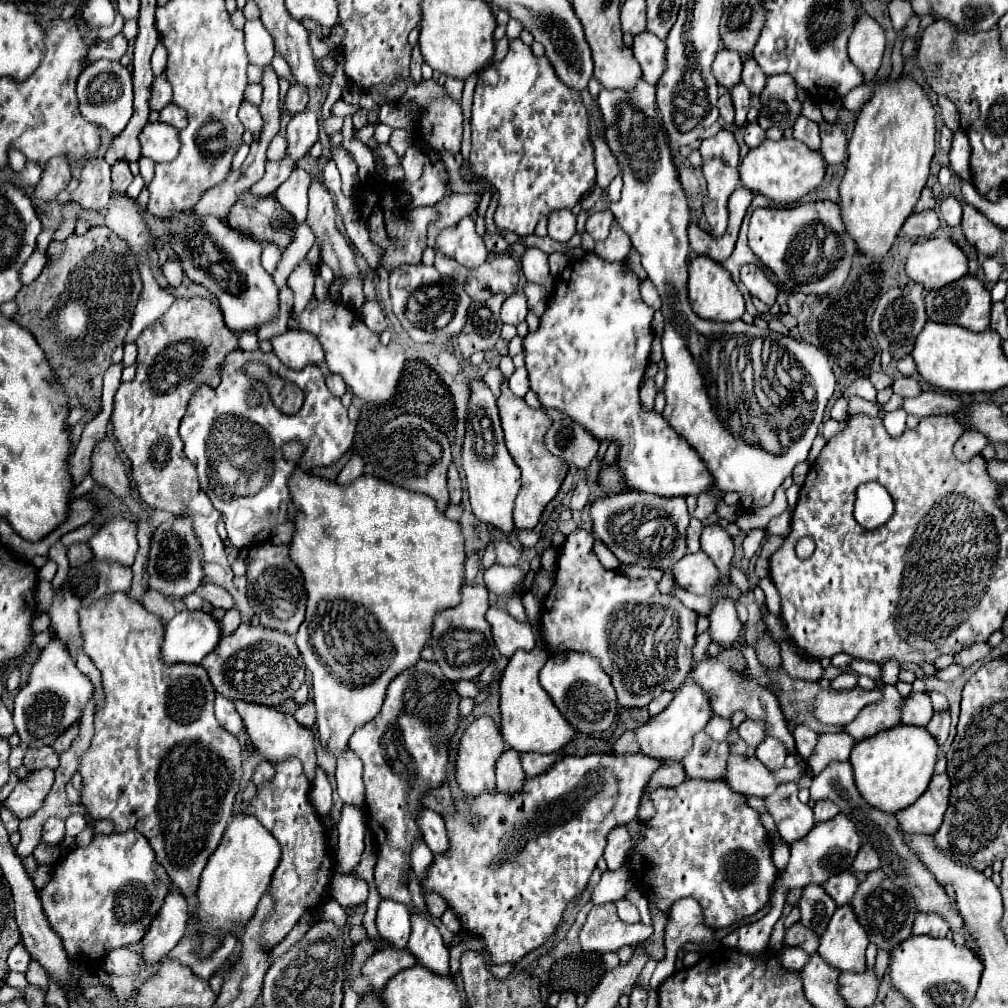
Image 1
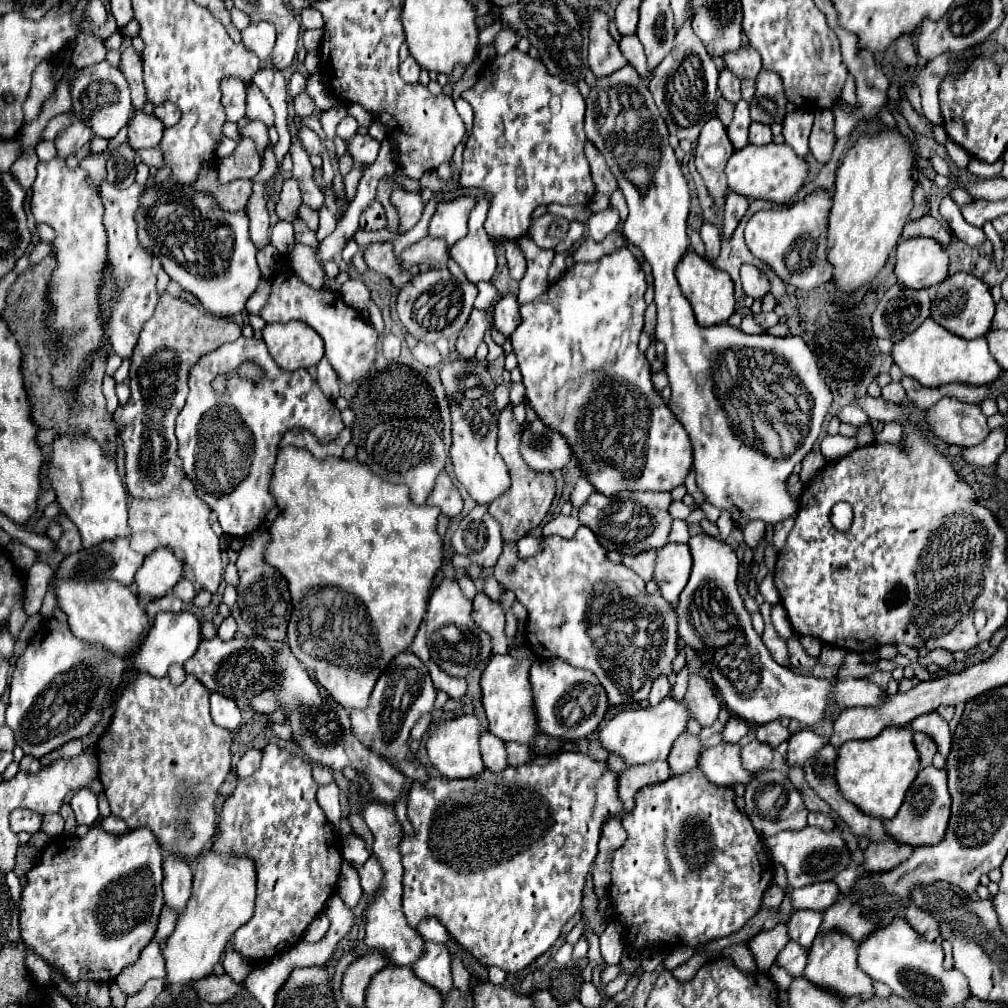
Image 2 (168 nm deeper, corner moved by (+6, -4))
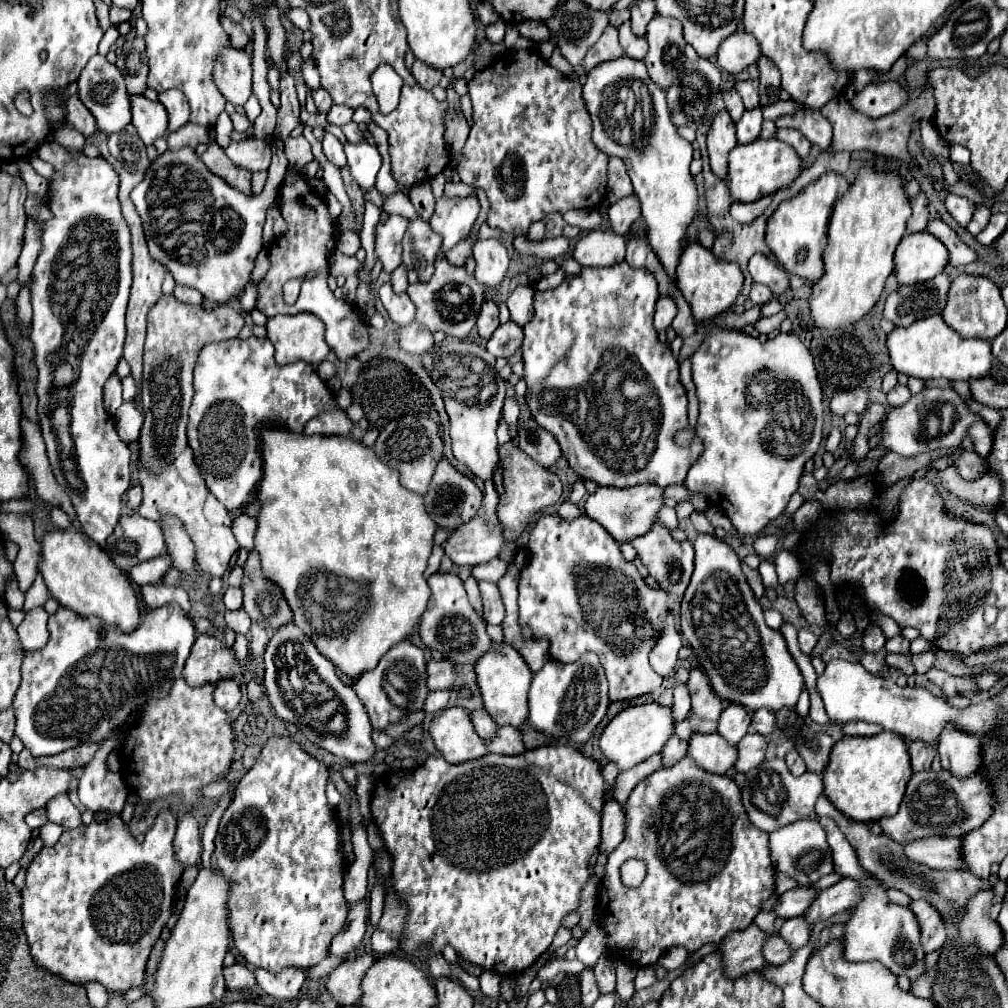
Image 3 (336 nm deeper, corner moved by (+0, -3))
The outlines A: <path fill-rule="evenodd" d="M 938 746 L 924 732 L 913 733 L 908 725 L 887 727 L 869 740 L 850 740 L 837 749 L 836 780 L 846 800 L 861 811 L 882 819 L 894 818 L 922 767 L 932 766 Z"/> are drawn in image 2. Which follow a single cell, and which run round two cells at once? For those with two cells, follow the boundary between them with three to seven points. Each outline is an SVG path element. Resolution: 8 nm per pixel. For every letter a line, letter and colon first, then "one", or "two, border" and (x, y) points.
A: two, border (913, 733), (911, 741), (918, 754), (921, 767)

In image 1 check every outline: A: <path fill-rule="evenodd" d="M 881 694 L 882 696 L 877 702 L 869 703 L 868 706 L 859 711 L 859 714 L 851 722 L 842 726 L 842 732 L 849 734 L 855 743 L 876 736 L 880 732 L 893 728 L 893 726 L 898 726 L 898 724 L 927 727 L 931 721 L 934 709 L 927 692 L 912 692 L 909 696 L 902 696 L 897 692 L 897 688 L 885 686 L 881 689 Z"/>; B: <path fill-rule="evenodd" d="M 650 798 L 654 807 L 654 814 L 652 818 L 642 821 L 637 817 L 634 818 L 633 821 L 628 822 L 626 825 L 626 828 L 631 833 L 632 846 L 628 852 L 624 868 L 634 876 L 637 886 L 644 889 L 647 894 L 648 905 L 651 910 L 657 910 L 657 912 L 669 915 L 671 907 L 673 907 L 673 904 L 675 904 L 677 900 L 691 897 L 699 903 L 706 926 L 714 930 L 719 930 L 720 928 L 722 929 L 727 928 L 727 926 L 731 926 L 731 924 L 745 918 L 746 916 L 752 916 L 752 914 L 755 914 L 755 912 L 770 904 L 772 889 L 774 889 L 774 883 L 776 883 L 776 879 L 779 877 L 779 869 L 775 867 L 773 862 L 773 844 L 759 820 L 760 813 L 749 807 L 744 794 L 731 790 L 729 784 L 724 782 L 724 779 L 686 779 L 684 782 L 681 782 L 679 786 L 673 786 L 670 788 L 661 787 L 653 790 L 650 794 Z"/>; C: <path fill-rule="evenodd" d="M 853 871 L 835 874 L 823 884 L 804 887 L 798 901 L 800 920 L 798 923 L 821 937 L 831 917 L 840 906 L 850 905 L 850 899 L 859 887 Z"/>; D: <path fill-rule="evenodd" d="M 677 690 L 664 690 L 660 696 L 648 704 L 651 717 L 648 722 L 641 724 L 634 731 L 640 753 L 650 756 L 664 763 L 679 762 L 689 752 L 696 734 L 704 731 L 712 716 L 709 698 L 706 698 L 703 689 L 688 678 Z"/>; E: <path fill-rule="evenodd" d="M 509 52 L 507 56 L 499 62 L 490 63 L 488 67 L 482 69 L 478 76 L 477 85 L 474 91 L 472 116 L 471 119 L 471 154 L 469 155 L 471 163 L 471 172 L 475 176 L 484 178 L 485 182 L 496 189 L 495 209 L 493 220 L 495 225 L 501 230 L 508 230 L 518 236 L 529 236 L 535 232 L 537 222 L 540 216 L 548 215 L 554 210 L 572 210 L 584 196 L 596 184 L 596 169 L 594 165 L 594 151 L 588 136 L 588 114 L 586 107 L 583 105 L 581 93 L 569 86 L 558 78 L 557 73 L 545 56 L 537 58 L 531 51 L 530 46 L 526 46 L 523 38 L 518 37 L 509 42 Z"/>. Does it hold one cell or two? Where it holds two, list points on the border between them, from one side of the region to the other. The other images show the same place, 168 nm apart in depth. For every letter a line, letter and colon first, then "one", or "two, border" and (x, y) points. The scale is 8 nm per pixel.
A: two, border (908, 696), (900, 708), (900, 720), (902, 722)
B: one
C: two, border (820, 884), (829, 896), (837, 907)
D: two, border (674, 692), (665, 707), (651, 716)
E: one

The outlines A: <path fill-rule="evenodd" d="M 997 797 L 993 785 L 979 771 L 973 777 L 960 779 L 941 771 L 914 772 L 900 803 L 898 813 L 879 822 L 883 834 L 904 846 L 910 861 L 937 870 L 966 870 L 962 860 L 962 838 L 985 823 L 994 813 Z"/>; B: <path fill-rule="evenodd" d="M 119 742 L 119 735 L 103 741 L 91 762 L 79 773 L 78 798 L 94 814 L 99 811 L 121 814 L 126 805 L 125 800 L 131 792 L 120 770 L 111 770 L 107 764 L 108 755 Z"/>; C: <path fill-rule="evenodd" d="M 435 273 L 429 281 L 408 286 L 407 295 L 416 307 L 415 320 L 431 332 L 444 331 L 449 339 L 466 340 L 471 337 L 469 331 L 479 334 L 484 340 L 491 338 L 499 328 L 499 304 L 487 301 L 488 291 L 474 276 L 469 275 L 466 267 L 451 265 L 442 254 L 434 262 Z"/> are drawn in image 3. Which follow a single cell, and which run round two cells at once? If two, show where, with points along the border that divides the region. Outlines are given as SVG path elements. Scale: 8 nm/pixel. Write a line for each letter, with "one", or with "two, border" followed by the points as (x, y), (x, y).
A: two, border (962, 837), (927, 836), (903, 845)
B: one
C: two, border (486, 300), (480, 306), (475, 322), (475, 330)

